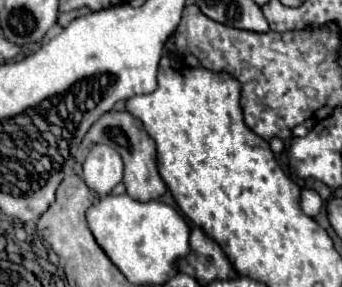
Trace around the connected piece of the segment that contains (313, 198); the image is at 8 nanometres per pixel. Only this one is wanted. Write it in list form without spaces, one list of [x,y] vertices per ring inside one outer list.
[[[302,189],[302,211],[310,217],[316,217],[322,209],[324,201],[320,199],[320,195],[316,191],[310,191],[310,189]]]

